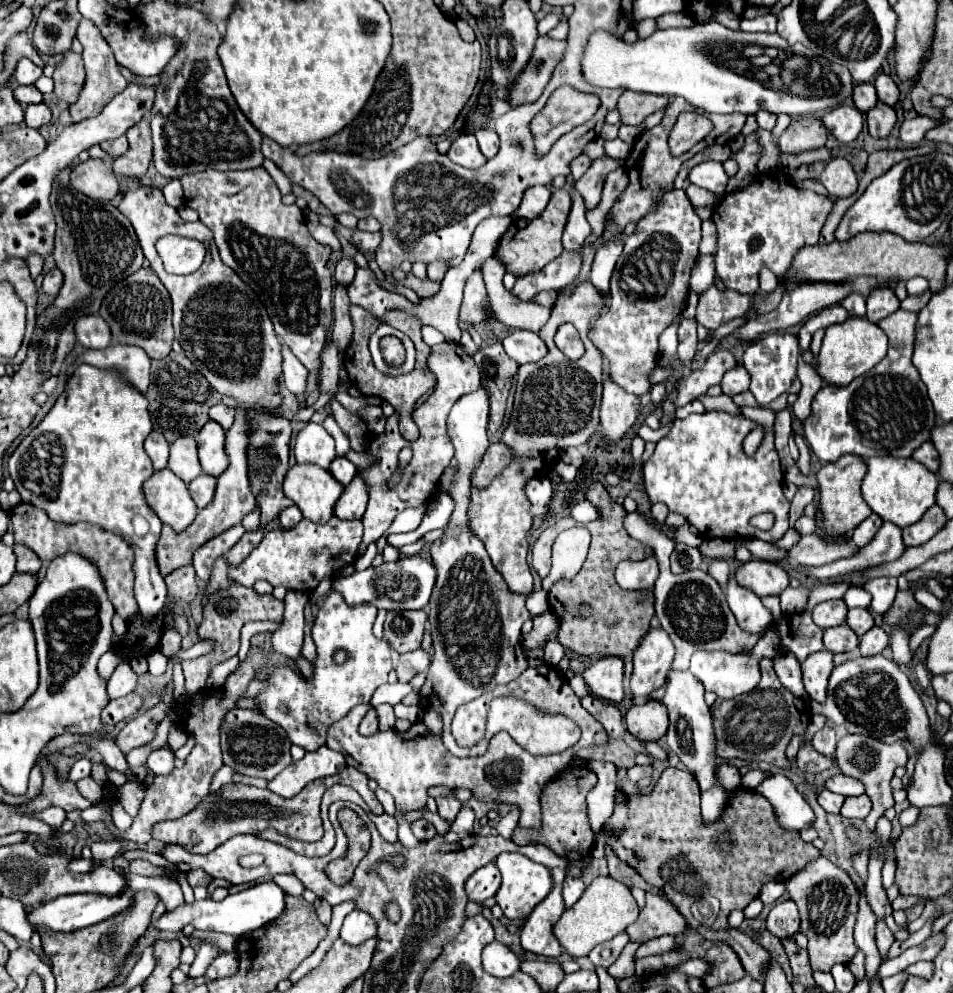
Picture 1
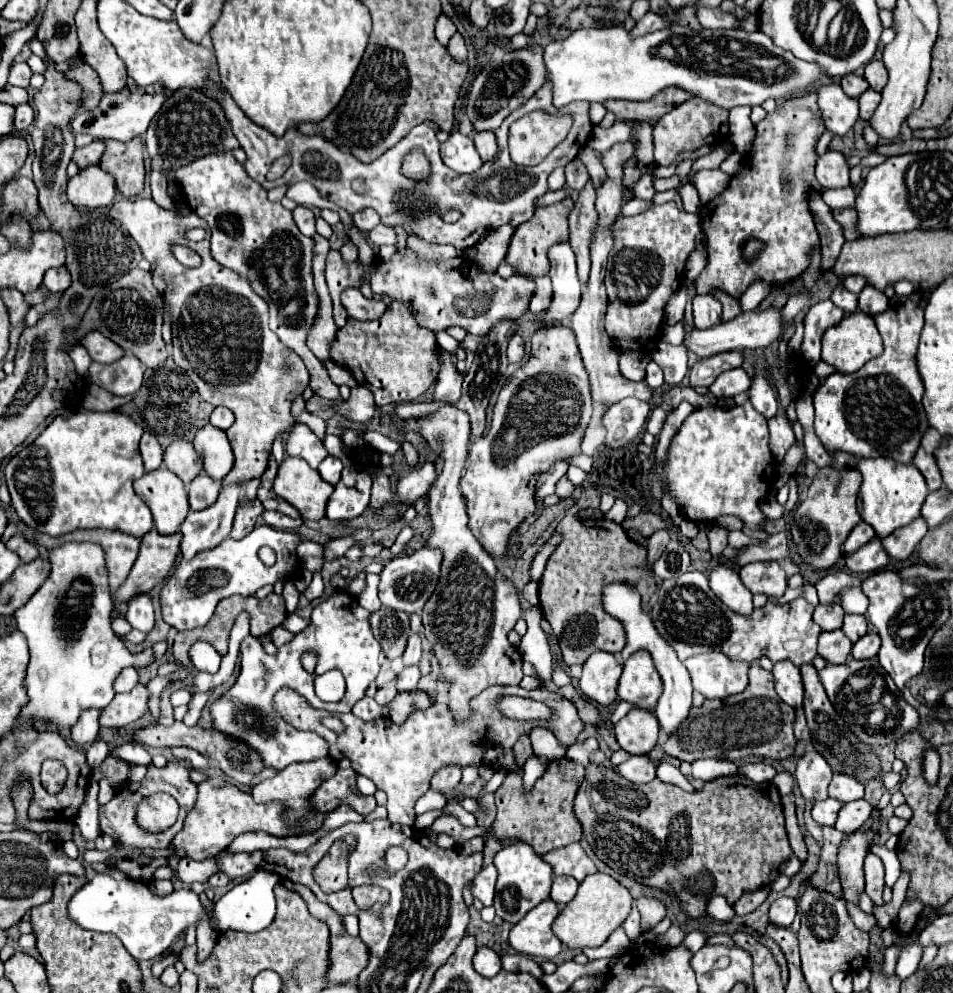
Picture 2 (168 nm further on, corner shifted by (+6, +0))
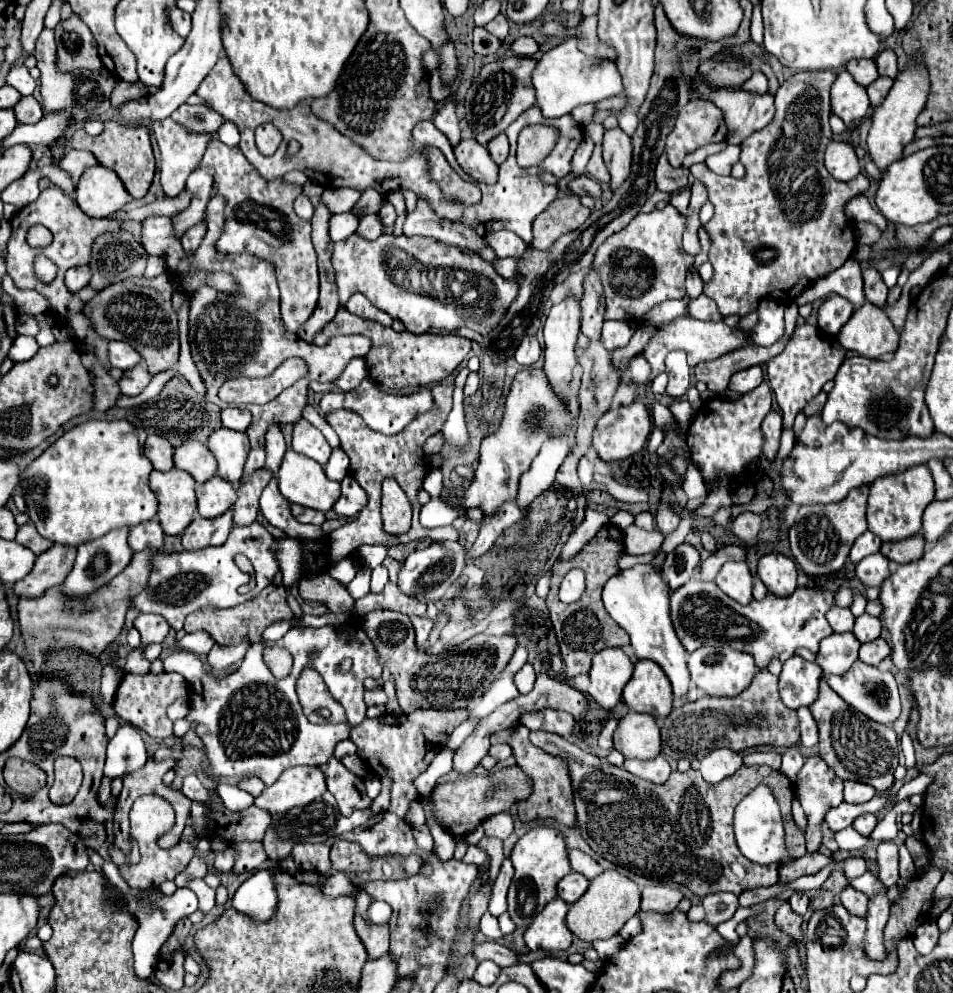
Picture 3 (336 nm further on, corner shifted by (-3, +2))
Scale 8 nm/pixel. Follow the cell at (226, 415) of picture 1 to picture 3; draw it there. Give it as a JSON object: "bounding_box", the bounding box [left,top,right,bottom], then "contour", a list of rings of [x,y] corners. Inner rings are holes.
{"bounding_box":[221,408,251,432],"contour":[[[225,408],[221,412],[221,420],[223,420],[225,428],[243,432],[243,430],[247,430],[247,426],[251,422],[251,412],[249,410],[241,410],[241,408]]]}

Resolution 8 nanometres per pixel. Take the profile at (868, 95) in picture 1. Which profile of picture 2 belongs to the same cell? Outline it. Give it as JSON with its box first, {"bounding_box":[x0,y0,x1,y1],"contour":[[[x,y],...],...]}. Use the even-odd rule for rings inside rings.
{"bounding_box":[840,74,868,98],"contour":[[[850,74],[850,76],[842,76],[842,80],[840,80],[840,86],[846,90],[846,94],[848,96],[852,96],[852,98],[858,98],[866,88],[868,88],[868,84],[866,84],[866,78],[864,76],[860,76],[860,74]]]}

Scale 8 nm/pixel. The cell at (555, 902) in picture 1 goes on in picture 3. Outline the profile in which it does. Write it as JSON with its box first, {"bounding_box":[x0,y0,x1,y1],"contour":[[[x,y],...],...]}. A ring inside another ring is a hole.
{"bounding_box":[525,898,573,950],"contour":[[[561,898],[551,900],[531,922],[531,926],[525,930],[525,944],[529,950],[567,950],[571,946],[573,934],[567,928],[565,916],[567,916],[569,904]]]}

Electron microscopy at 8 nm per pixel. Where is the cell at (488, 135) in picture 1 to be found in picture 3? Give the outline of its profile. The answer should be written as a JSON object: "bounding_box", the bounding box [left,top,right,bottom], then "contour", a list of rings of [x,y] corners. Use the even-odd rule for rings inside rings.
{"bounding_box":[487,134,509,164],"contour":[[[505,134],[495,136],[495,138],[487,144],[487,150],[489,150],[489,154],[491,154],[491,158],[493,158],[495,164],[503,164],[505,158],[507,158],[507,154],[509,154],[507,136],[505,136]]]}

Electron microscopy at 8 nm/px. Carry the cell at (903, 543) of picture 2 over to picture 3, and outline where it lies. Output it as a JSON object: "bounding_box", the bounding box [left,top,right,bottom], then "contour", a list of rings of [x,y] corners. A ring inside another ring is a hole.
{"bounding_box":[881,534,925,564],"contour":[[[915,534],[913,538],[905,538],[905,540],[897,540],[897,542],[883,542],[883,546],[881,546],[881,552],[897,564],[907,564],[913,560],[919,560],[923,556],[923,550],[925,550],[923,534]]]}

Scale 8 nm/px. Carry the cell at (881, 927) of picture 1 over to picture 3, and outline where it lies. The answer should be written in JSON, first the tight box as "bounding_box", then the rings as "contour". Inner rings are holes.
{"bounding_box":[841,886,867,918],"contour":[[[847,886],[847,890],[843,890],[841,904],[855,916],[865,918],[865,914],[867,914],[867,896],[863,892],[855,890],[853,886]]]}

